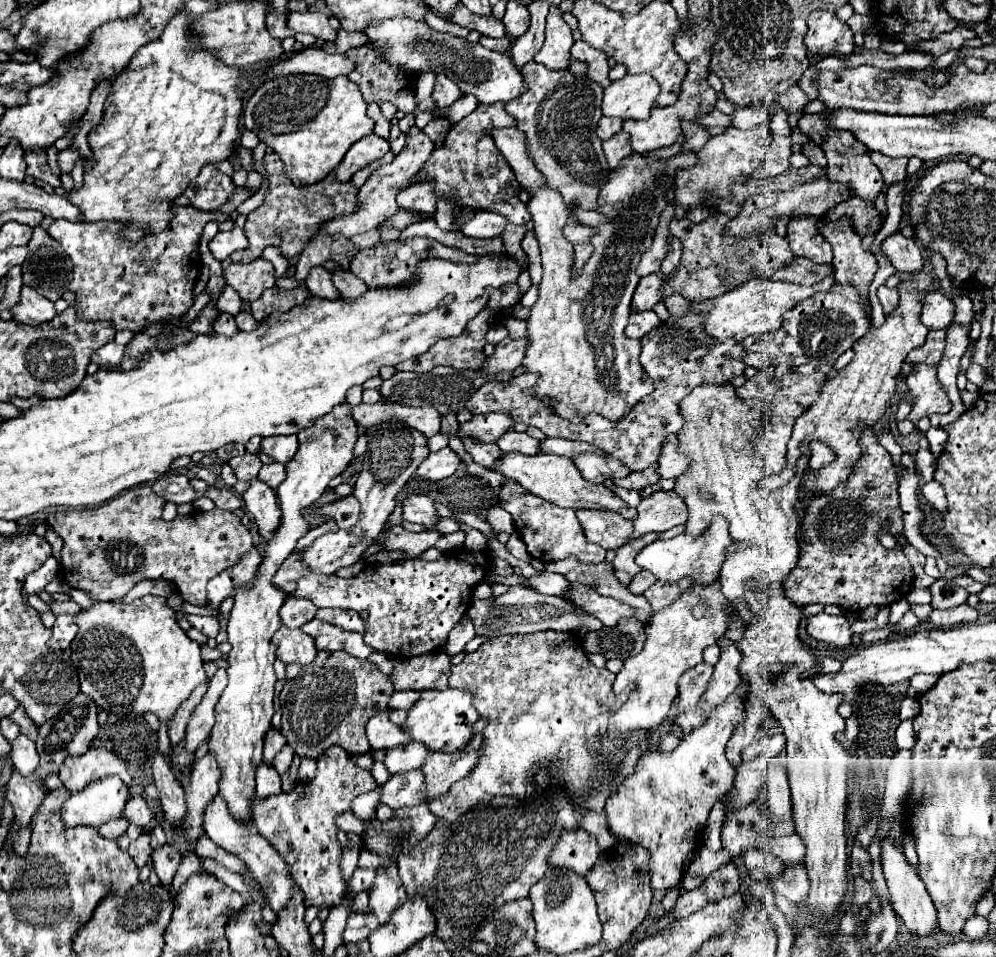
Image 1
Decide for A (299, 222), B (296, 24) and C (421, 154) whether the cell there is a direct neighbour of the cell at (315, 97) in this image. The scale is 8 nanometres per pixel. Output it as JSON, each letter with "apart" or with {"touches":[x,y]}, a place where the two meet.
{"A":{"touches":[290,179]},"B":"apart","C":"apart"}

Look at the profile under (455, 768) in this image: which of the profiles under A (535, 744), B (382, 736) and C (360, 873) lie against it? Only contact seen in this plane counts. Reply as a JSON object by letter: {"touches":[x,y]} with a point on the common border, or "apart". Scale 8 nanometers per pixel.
{"A":{"touches":[460,779]},"B":"apart","C":"apart"}

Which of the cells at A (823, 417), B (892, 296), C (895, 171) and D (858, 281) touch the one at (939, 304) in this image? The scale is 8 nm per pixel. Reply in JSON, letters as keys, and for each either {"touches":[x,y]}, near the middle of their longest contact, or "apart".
{"A":{"touches":[921,309]},"B":"apart","C":"apart","D":"apart"}

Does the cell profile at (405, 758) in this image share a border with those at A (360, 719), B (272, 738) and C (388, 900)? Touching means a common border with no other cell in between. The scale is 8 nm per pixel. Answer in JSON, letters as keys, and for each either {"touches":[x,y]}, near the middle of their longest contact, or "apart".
{"A":"apart","B":"apart","C":"apart"}

